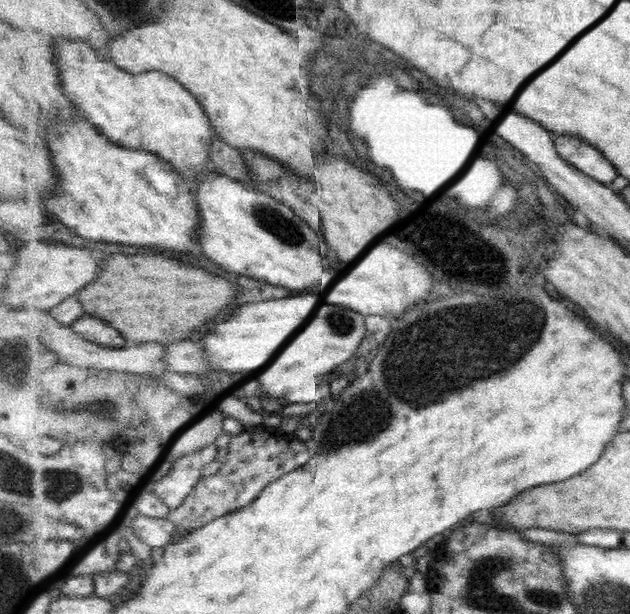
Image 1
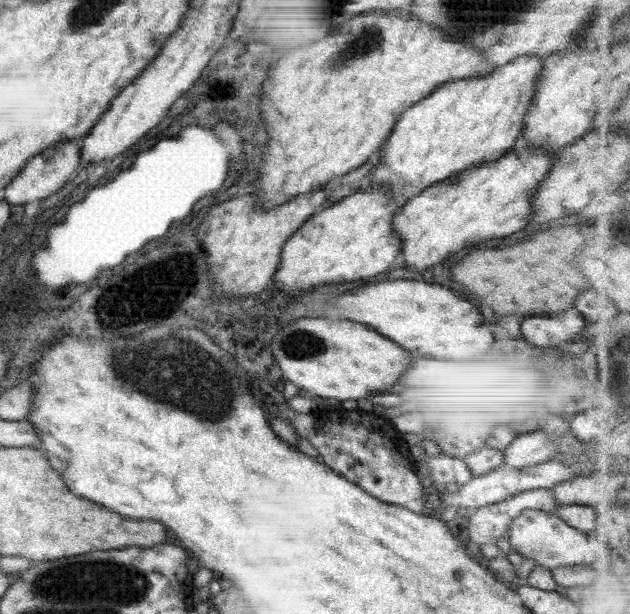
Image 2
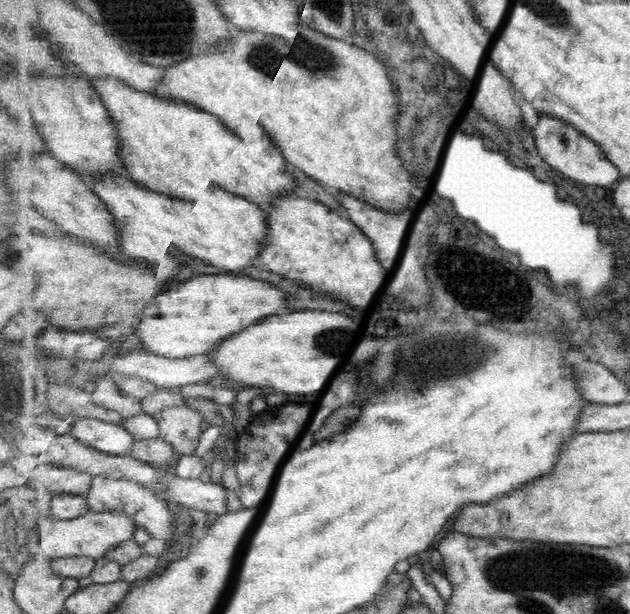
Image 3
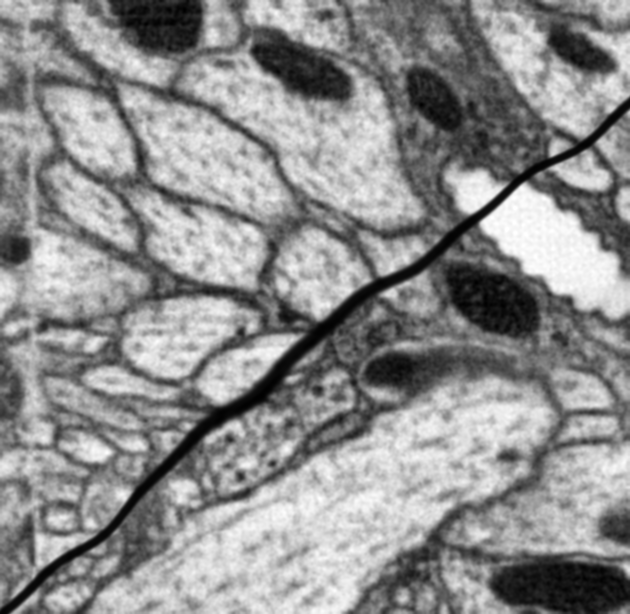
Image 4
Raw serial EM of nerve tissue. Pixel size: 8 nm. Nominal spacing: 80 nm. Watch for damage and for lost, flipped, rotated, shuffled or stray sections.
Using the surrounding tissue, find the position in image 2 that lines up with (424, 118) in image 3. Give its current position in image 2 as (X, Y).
(224, 123)

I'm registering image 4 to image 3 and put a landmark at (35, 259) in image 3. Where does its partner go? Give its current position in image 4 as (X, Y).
(43, 254)

